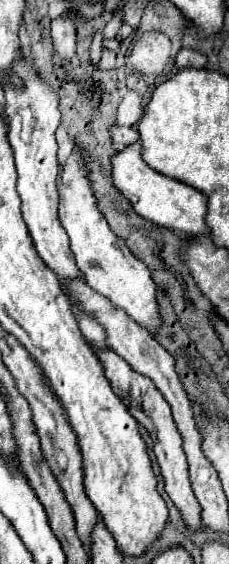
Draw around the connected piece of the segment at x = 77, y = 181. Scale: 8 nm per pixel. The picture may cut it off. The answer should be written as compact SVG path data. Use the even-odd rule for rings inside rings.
M77 150L61 166L59 176L61 176L61 184L57 184L59 218L71 240L71 252L75 254L77 268L81 270L87 284L95 292L107 296L117 308L123 308L137 324L155 334L161 326L161 318L155 300L155 282L151 278L151 272L141 260L137 260L131 254L125 242L117 238L107 226L107 220L97 208L97 200L87 178L87 166Z

